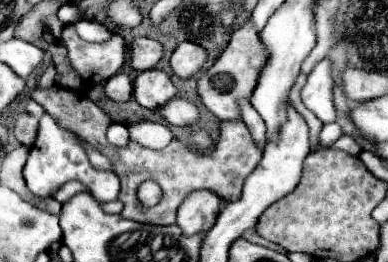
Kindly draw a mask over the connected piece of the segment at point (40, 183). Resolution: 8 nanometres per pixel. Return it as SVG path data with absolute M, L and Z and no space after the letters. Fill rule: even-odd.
M45 113L39 121L39 133L29 151L29 159L23 169L23 176L28 189L39 198L53 198L61 185L73 179L85 183L99 203L113 201L119 195L119 177L115 173L101 173L93 169L79 137L73 131L61 127L57 119L49 113Z

